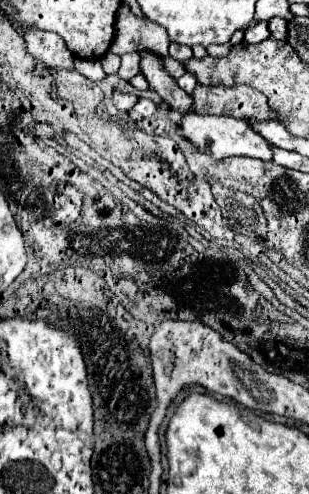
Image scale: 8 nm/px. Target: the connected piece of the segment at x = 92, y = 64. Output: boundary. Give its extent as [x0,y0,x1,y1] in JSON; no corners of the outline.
[75,58,105,80]

